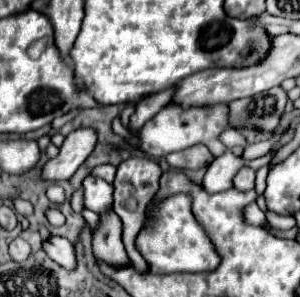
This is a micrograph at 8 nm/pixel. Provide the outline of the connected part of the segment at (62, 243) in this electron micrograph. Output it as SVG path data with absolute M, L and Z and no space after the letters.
M53 236L49 242L45 242L45 252L49 254L49 258L53 258L59 266L63 266L65 270L73 272L77 268L77 258L75 258L75 248L67 238L59 238Z

